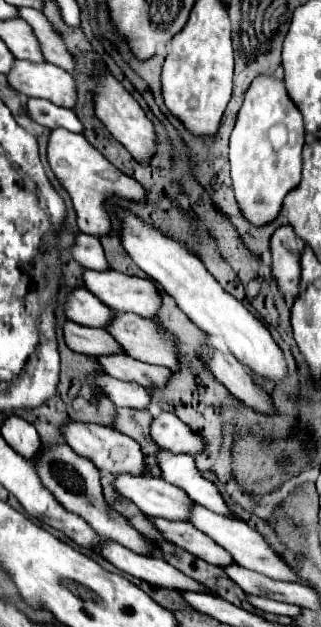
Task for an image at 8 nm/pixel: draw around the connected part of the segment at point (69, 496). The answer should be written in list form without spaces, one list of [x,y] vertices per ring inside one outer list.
[[[45,445],[43,453],[39,459],[33,461],[35,469],[39,473],[41,483],[55,495],[55,499],[67,509],[73,511],[77,515],[81,515],[85,521],[89,521],[89,525],[105,539],[109,541],[117,541],[119,545],[141,553],[141,555],[155,555],[161,553],[159,545],[151,539],[147,539],[143,533],[137,533],[137,529],[133,529],[133,525],[129,525],[129,521],[125,521],[125,517],[121,517],[115,509],[109,509],[109,503],[103,497],[103,489],[101,489],[101,473],[99,469],[85,457],[73,453],[73,449],[69,449],[69,445]]]

